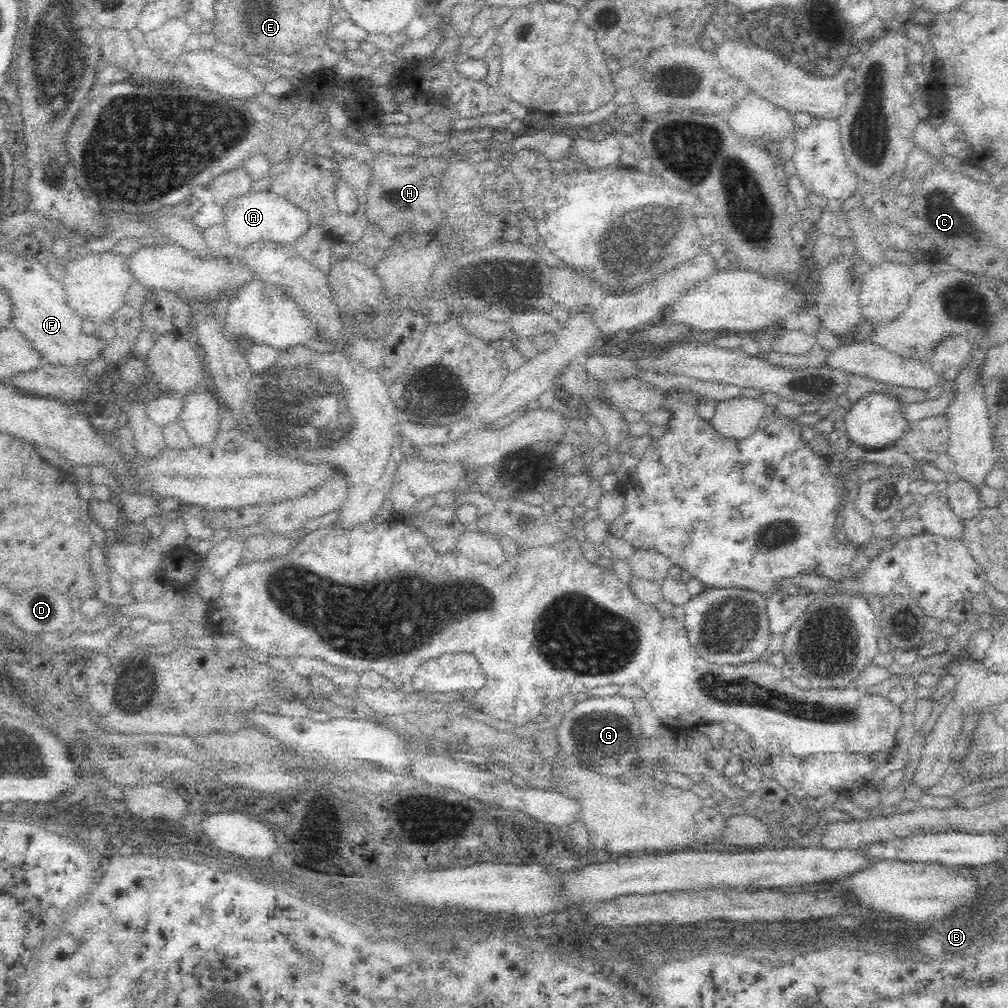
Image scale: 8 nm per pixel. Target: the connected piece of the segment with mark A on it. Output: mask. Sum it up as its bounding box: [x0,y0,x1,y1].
[222,190,312,246]

